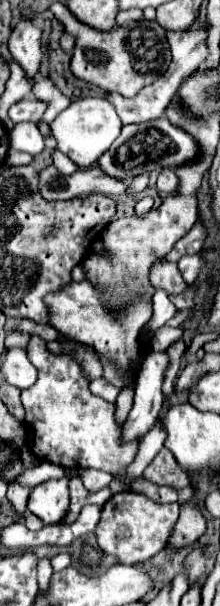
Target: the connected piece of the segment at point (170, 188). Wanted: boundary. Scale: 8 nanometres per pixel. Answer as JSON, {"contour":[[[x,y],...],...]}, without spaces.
{"contour":[[[164,170],[158,174],[158,190],[162,190],[164,194],[168,196],[176,194],[176,186],[178,186],[178,178],[172,170]]]}

